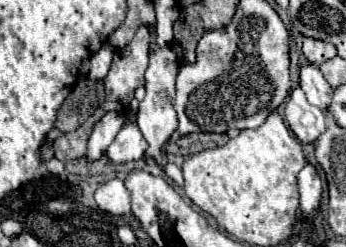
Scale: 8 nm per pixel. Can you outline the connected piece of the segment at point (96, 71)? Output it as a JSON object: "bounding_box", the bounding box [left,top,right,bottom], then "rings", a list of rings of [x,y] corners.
{"bounding_box":[78,42,114,82],"rings":[[[106,42],[104,46],[102,46],[102,50],[98,50],[92,58],[90,58],[90,74],[86,74],[86,76],[80,76],[78,80],[82,82],[82,80],[94,80],[94,78],[98,78],[98,80],[102,80],[106,74],[108,74],[108,68],[110,68],[110,62],[112,62],[112,52],[114,52],[114,48]]]}

